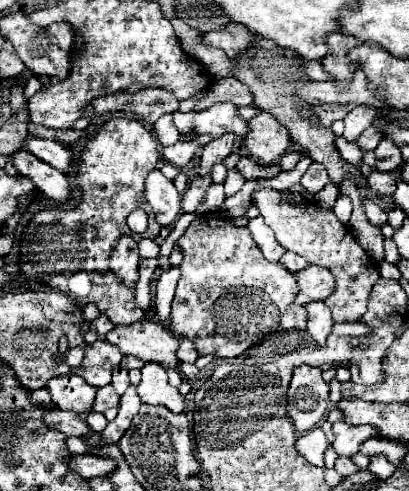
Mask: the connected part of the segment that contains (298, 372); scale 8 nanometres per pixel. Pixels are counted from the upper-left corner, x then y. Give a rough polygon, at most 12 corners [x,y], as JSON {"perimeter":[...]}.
{"perimeter":[[318,367],[294,369],[288,415],[296,431],[312,429],[330,409]]}

